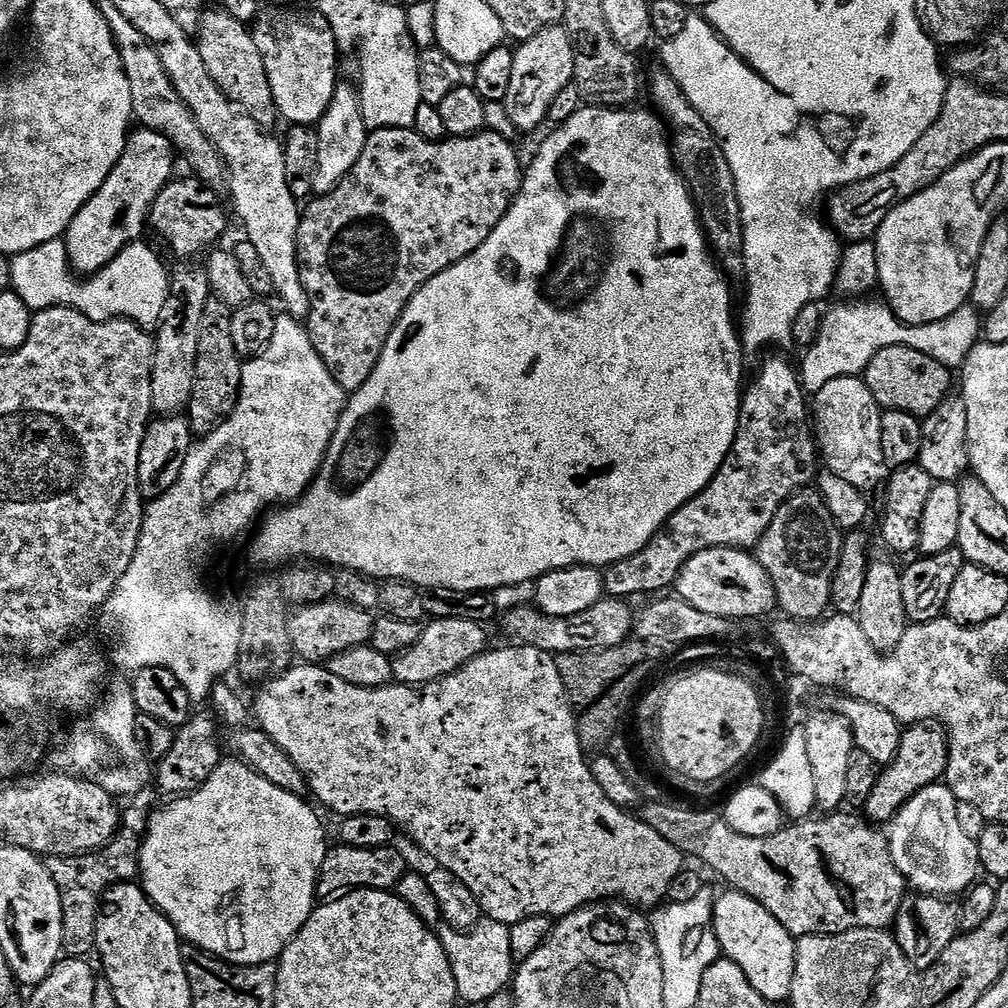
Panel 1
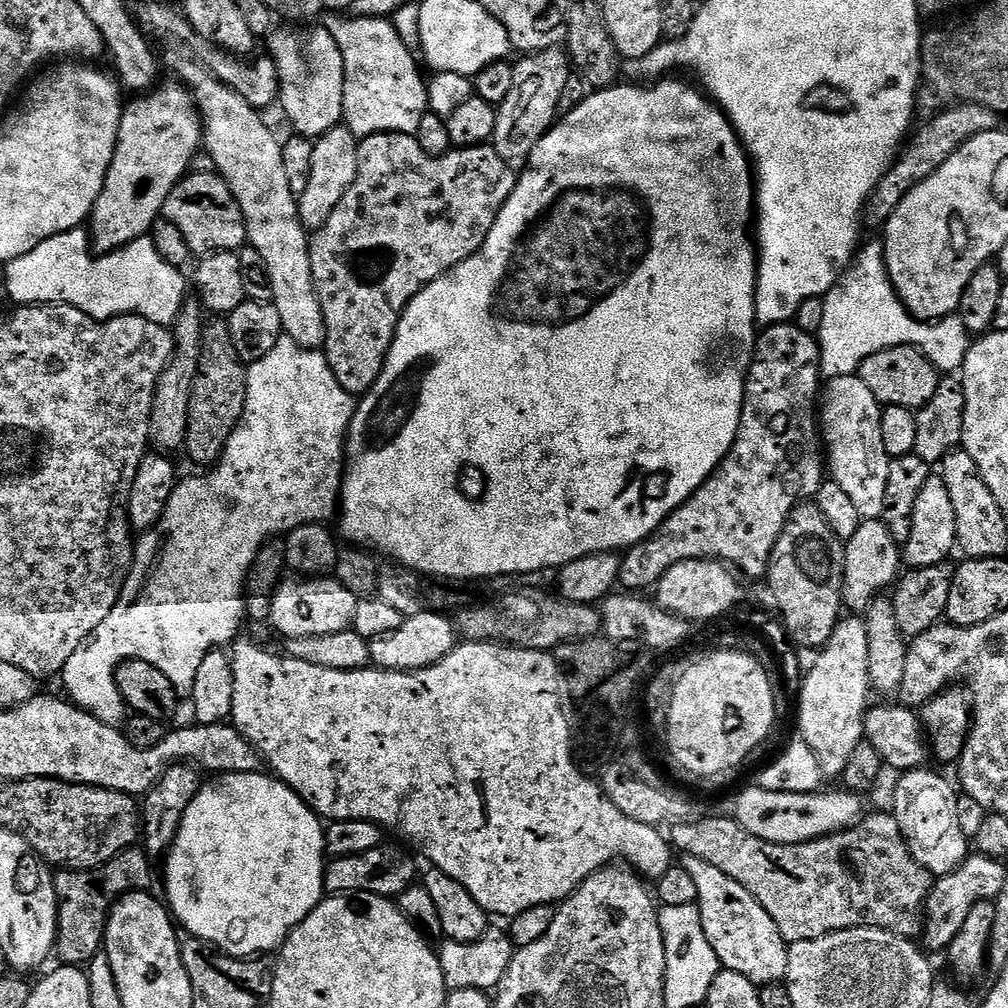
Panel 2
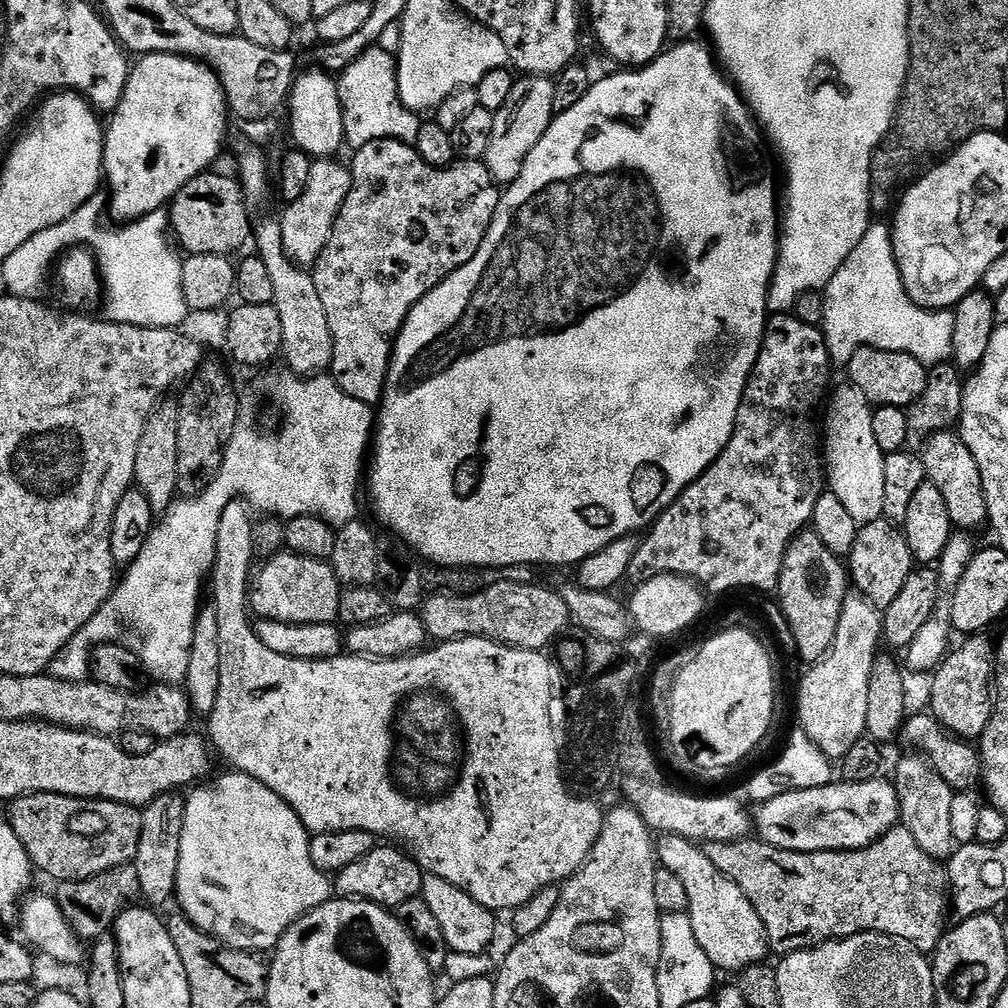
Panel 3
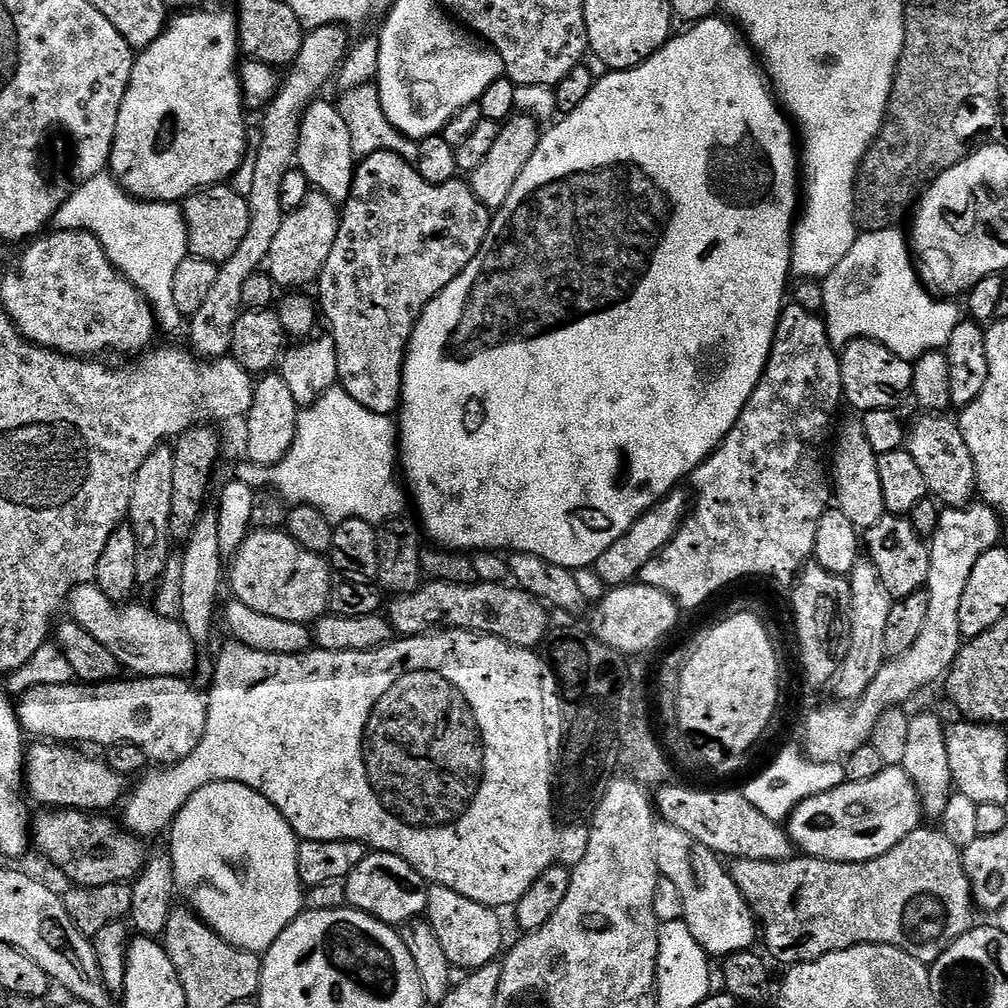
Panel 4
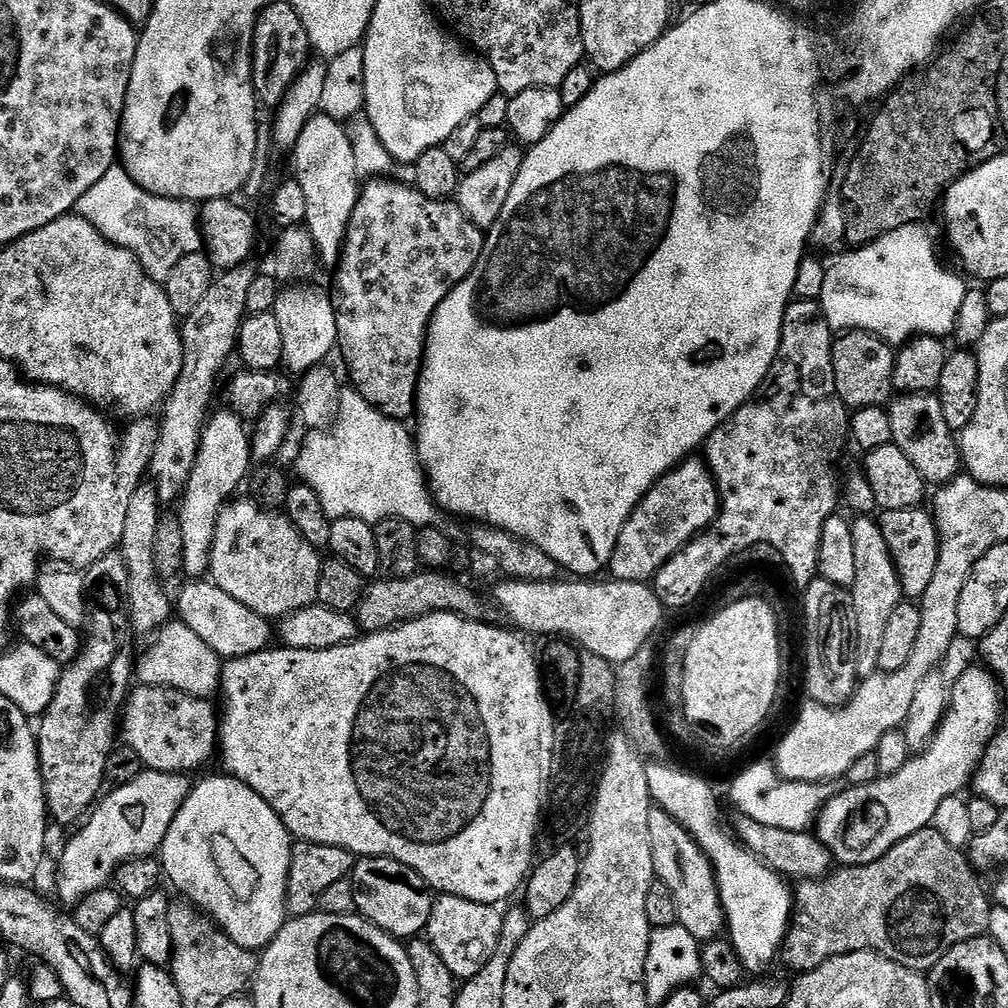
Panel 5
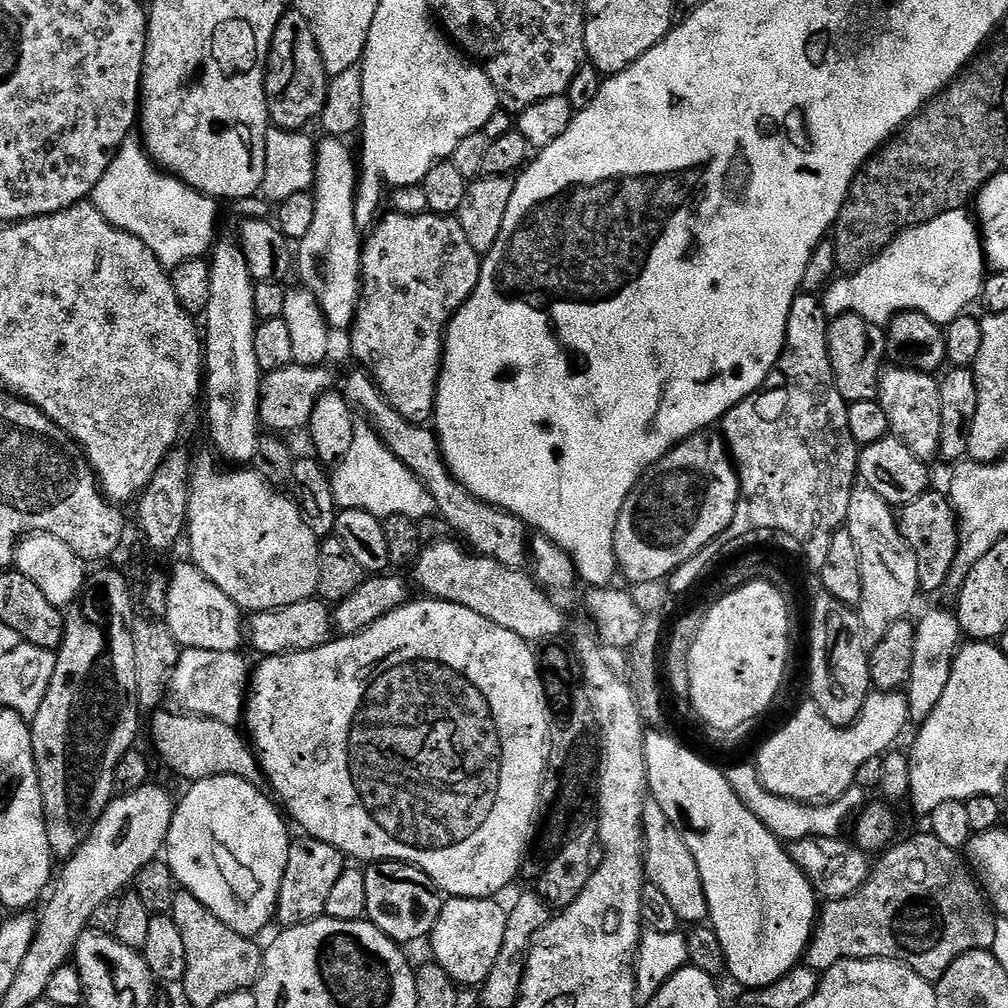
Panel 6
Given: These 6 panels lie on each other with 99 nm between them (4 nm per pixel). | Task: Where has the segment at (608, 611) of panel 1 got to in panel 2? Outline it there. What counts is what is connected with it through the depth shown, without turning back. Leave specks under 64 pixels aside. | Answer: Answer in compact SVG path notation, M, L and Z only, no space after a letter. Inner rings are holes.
M512 592L501 600L489 599L479 606L461 611L454 620L455 629L461 637L472 642L491 642L539 652L552 652L560 645L575 640L591 640L601 631L600 613L595 607L571 604L568 600L552 596Z

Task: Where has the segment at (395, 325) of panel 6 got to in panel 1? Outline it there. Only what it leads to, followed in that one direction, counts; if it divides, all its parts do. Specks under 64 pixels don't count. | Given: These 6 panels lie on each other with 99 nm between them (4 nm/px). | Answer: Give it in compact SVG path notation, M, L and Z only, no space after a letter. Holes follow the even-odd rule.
M412 128L372 130L368 133L366 150L362 150L362 156L354 164L354 168L338 182L337 188L324 195L317 195L303 205L298 226L298 266L302 274L302 286L306 286L306 294L310 298L306 327L314 342L314 350L318 350L322 362L326 362L326 370L334 374L334 382L338 382L338 386L342 386L345 393L358 391L366 382L366 378L374 374L374 366L378 366L382 358L382 350L394 326L402 318L406 306L414 298L416 291L426 282L430 282L430 278L442 274L442 270L474 254L474 250L478 250L478 246L482 246L482 242L486 242L486 238L494 234L494 226L502 222L508 207L516 201L516 196L520 192L522 164L520 168L520 156L512 149L511 143L513 141L509 137L500 136L499 133L491 130L473 136L454 136L438 141L428 141L420 137Z

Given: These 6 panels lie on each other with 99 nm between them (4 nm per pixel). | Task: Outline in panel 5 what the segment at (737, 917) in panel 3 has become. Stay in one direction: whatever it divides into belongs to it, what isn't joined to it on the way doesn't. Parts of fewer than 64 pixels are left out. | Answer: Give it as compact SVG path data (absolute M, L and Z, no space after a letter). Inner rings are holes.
M659 806L650 810L650 842L656 880L670 890L678 910L678 923L701 942L717 939L725 931L724 907L716 885L716 872L700 845L669 812Z

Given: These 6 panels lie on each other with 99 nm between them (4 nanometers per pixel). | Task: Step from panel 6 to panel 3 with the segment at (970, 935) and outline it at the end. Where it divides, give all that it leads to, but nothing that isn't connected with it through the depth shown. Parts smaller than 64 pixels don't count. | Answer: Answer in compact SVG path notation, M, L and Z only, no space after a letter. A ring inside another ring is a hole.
M903 826L890 829L870 846L844 852L791 852L781 848L773 849L759 838L745 838L731 844L707 844L704 849L710 862L714 862L714 866L723 876L728 876L740 886L742 894L746 894L746 898L754 906L758 916L762 918L764 928L768 931L770 948L773 953L801 952L803 948L814 948L818 944L825 944L828 940L844 940L847 936L857 936L863 932L878 932L882 936L890 936L894 940L914 946L921 954L932 954L940 945L940 940L946 931L944 911L947 913L950 908L950 881L945 865L930 854L926 854L926 850L922 850L922 846L914 842L914 834L910 834L910 830L906 830Z

